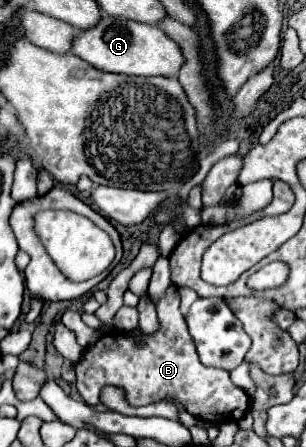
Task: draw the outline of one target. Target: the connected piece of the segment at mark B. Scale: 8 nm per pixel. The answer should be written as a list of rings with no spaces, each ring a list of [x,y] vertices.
[[[175,284],[167,288],[163,300],[159,300],[155,308],[159,318],[159,328],[153,334],[143,334],[139,328],[123,334],[107,332],[83,352],[81,360],[75,364],[77,390],[81,398],[87,404],[97,404],[101,388],[105,384],[113,384],[125,388],[129,404],[135,407],[161,400],[177,400],[189,414],[207,422],[213,422],[215,415],[219,420],[219,414],[243,416],[249,410],[247,392],[231,382],[227,370],[203,366],[199,362],[185,318],[179,312],[179,292]]]

